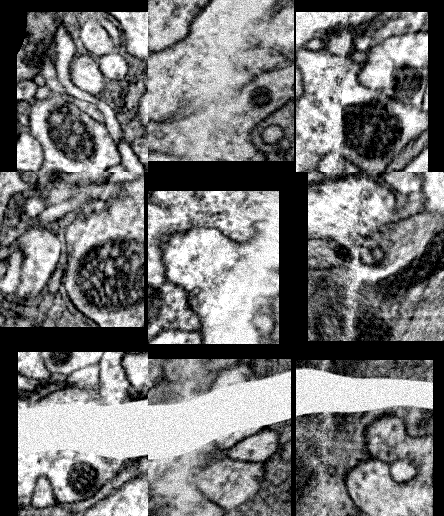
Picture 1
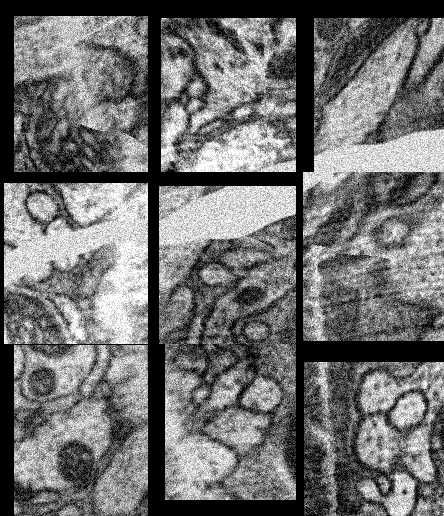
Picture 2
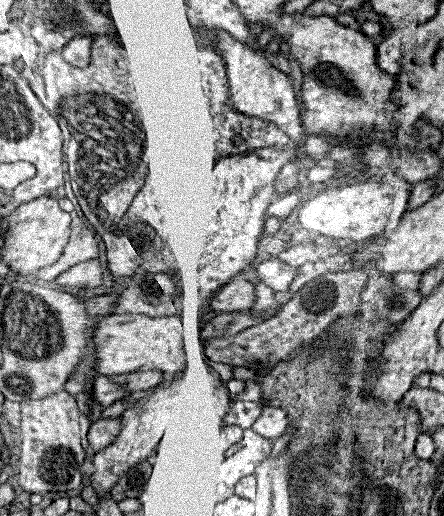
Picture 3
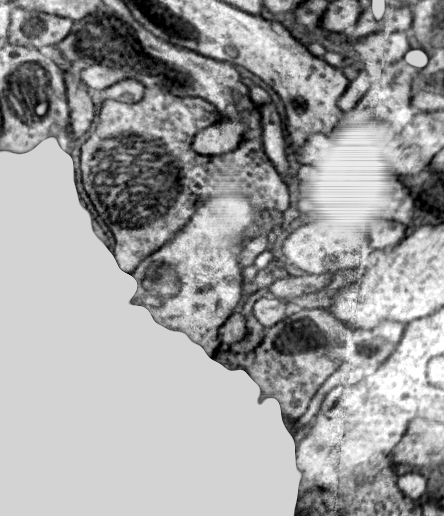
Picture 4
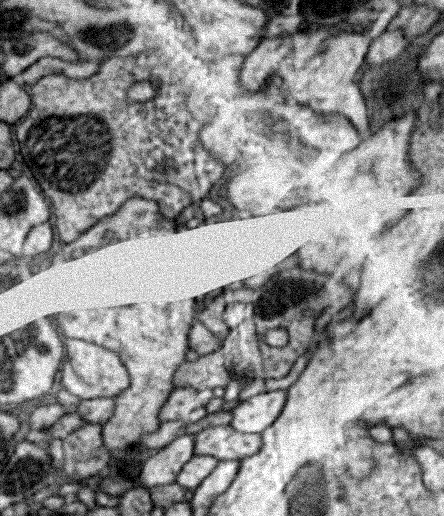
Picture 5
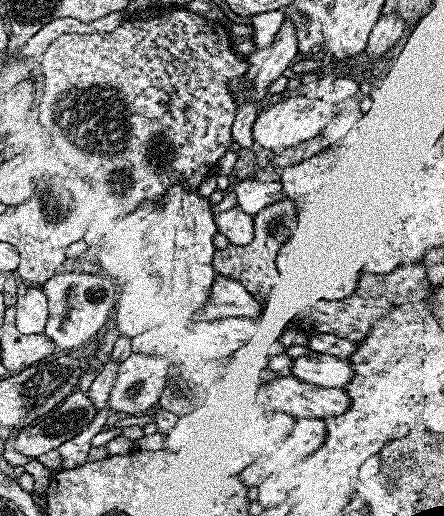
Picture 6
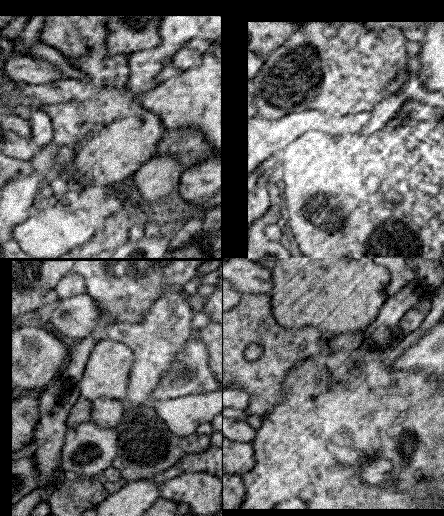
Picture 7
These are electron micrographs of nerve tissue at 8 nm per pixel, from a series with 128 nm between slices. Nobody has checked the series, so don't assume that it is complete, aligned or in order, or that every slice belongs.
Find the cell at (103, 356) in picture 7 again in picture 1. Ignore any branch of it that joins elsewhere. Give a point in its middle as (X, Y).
(228, 276)

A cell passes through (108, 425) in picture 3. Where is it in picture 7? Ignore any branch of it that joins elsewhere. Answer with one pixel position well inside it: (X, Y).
(100, 445)

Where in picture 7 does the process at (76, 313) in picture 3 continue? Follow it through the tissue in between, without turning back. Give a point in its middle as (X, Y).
(34, 356)

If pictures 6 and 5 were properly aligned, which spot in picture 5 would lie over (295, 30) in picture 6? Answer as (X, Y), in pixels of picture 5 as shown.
(258, 78)

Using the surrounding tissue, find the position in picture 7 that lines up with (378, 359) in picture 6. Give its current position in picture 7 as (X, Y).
(284, 411)

